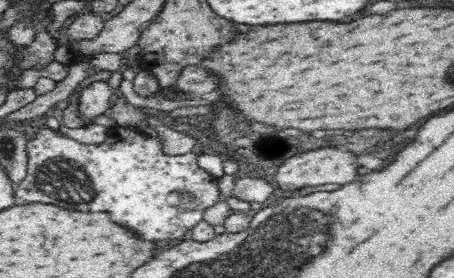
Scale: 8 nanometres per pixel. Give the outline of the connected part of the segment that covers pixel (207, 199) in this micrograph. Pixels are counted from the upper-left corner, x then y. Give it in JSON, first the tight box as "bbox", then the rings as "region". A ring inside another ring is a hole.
{"bbox":[16,124,220,241],"region":[[[115,124],[114,126],[109,126],[108,139],[101,144],[86,145],[81,141],[76,141],[70,139],[70,137],[64,136],[64,134],[59,131],[52,130],[50,128],[44,128],[36,131],[33,134],[33,140],[30,140],[26,144],[26,156],[28,156],[28,161],[26,169],[28,169],[28,175],[26,179],[16,187],[16,195],[28,203],[50,203],[50,205],[58,205],[58,207],[64,207],[64,209],[74,209],[74,211],[108,211],[112,221],[136,231],[142,239],[150,239],[150,241],[166,241],[166,239],[178,239],[181,240],[183,235],[186,235],[192,227],[194,227],[200,220],[203,219],[203,213],[205,209],[212,207],[218,203],[220,199],[219,190],[219,178],[216,176],[211,176],[206,173],[204,169],[200,168],[198,165],[198,158],[194,152],[184,153],[184,155],[168,155],[164,150],[162,150],[162,138],[156,135],[156,137],[151,137],[146,134],[142,134],[136,127],[121,126],[120,124]],[[84,183],[84,193],[78,193],[78,185]]]}

